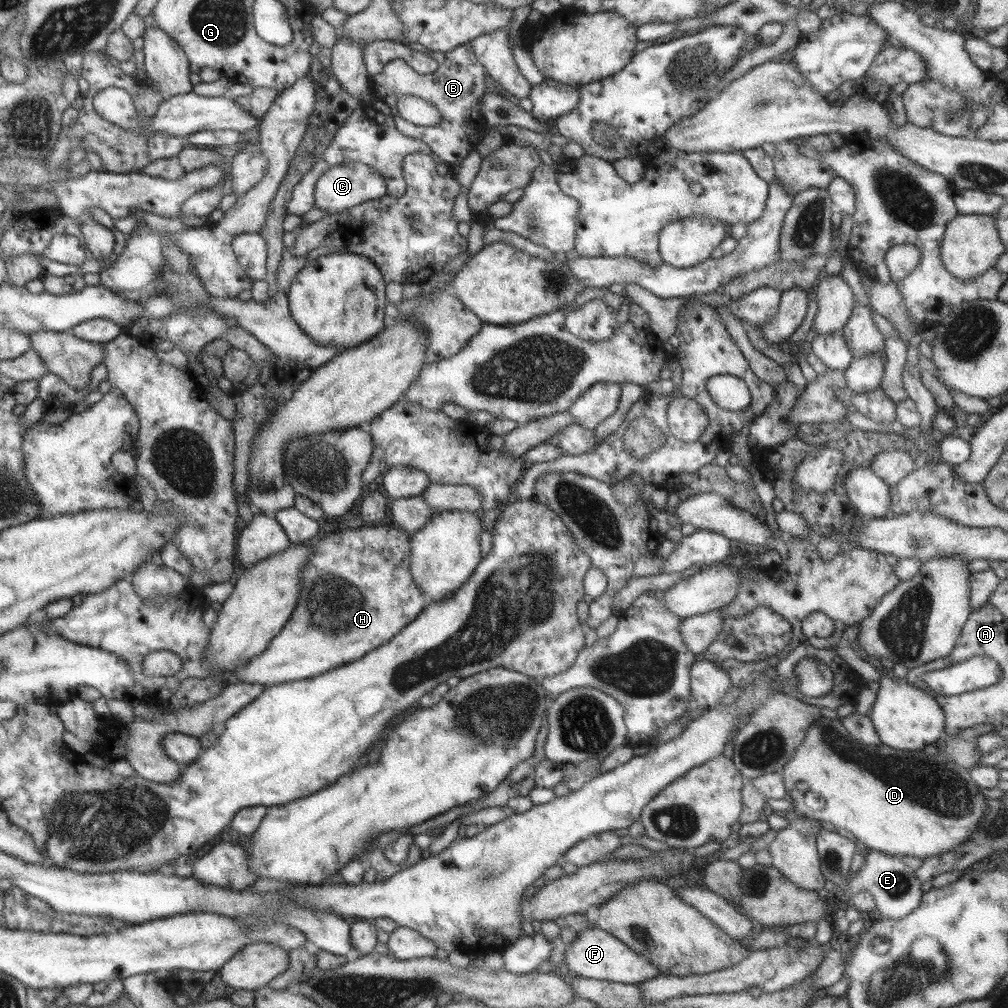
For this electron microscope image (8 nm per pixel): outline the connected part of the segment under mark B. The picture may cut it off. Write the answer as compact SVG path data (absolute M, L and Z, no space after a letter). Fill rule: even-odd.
M469 43L455 46L449 52L429 52L431 58L438 64L429 74L415 72L404 60L390 60L383 66L381 72L369 76L370 90L375 100L382 101L391 109L390 120L395 129L403 136L421 140L435 156L443 163L450 165L461 161L479 143L479 128L487 128L480 114L480 100L484 96L487 74L478 63ZM401 96L417 96L437 108L440 115L435 126L416 126L401 119L397 113L396 102Z

